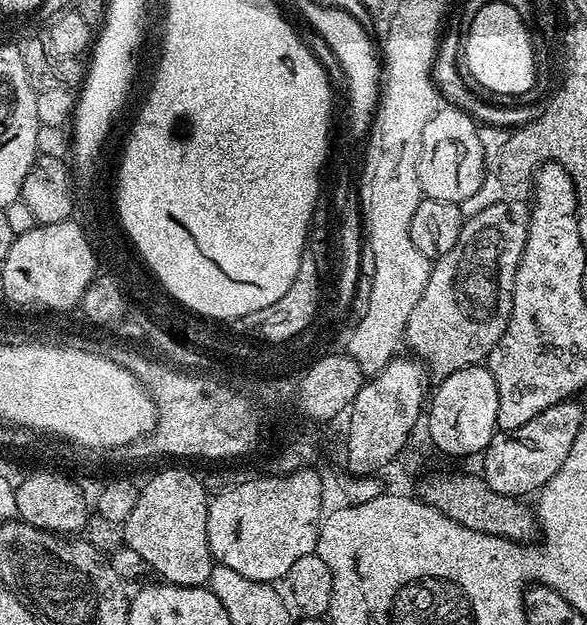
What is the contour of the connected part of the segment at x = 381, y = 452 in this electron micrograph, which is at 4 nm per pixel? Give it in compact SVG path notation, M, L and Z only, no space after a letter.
M412 357L407 358L391 359L378 374L371 376L358 393L358 397L354 397L351 408L347 412L348 465L346 467L354 476L372 475L379 472L387 462L399 456L408 447L408 438L414 421L417 420L420 412L425 410L426 391L424 395L424 386L427 385L429 376L426 374L423 363Z

